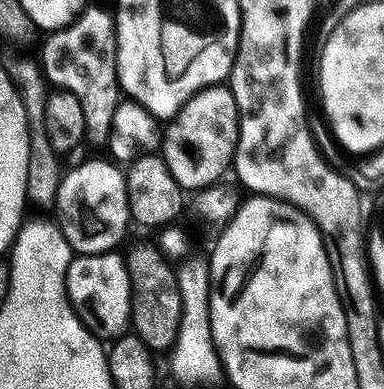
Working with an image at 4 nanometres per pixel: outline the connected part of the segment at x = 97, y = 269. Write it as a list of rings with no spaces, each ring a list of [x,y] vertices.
[[[88,252],[72,257],[67,273],[67,298],[75,314],[92,334],[103,340],[114,340],[128,333],[131,325],[131,281],[122,253]]]

